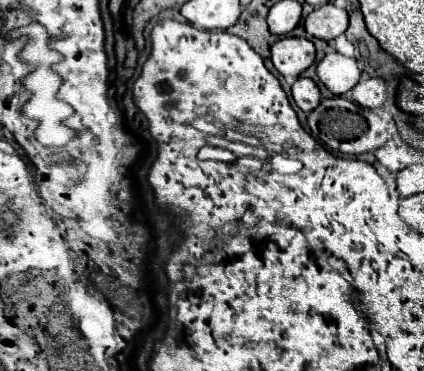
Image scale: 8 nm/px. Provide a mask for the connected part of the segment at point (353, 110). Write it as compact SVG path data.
M331 97L331 99L323 99L309 115L307 115L307 131L319 141L323 143L329 151L333 153L343 153L343 155L359 155L359 153L369 153L379 149L385 139L387 139L387 131L385 131L385 121L375 115L371 109L363 109L357 107L353 101L349 99L341 99L341 97Z

